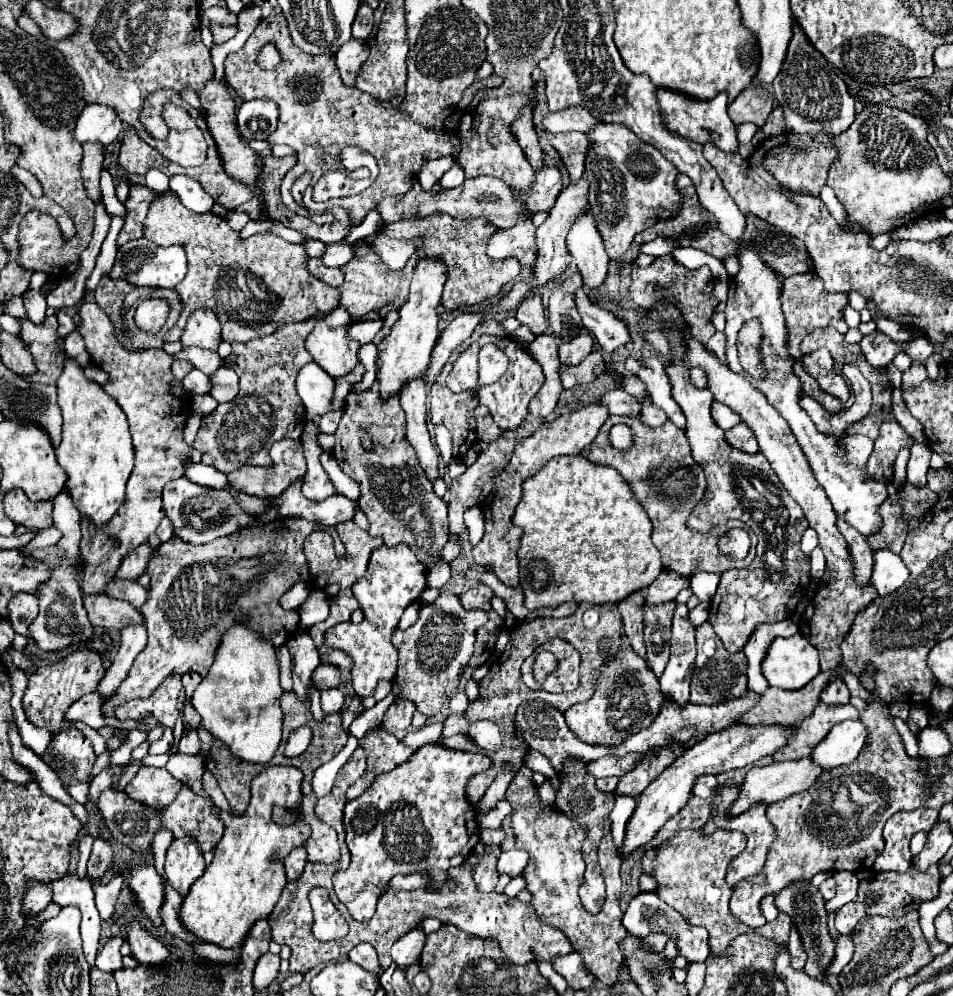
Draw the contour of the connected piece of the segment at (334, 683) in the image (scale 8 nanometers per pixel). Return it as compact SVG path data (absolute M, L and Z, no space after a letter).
M321 663L315 673L313 673L313 683L317 685L319 691L323 689L335 689L341 685L341 677L339 677L339 669L333 665L325 665Z

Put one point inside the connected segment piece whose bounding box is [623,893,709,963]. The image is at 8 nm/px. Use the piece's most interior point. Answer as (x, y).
(646, 914)

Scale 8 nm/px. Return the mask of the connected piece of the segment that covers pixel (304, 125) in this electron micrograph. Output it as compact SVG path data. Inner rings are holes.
M271 15L267 19L261 19L253 35L243 45L243 49L229 53L225 61L225 79L241 99L265 97L277 103L279 127L267 137L267 143L289 145L297 157L297 167L293 167L283 181L295 181L305 171L313 171L313 183L315 183L324 171L339 164L338 156L345 145L373 147L373 157L377 159L379 165L379 177L371 187L367 187L357 197L317 203L312 199L313 183L304 192L302 202L308 210L325 212L332 206L339 205L349 213L351 227L361 225L367 213L371 209L377 209L383 197L403 195L411 191L413 185L417 183L417 173L421 171L423 163L427 163L429 159L439 159L443 155L457 155L459 151L458 133L423 129L419 123L411 121L397 107L375 101L375 97L343 85L335 59L331 55L307 55L293 45L283 15ZM269 41L273 41L283 55L283 65L279 65L279 69L275 71L263 71L255 63L257 51L261 49L261 45ZM323 141L331 141L327 147L331 157L323 155L325 151Z

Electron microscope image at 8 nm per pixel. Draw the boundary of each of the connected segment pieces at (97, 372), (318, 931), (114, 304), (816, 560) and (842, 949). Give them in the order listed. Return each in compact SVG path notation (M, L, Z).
M89 365L84 368L85 377L99 383L99 385L104 386L108 380L109 376L101 368L96 365Z
M311 889L309 891L309 903L311 903L313 913L315 913L313 935L319 941L343 939L347 935L347 921L331 903L327 889Z
M107 275L99 281L95 289L95 301L97 305L109 315L109 317L121 317L125 295L131 293L135 287L127 281L111 281Z
M815 547L813 553L811 553L811 577L819 579L825 571L825 557L823 557L823 551L821 547Z
M839 935L835 939L835 957L827 967L827 977L829 975L839 975L841 969L851 961L853 957L853 941L849 935Z

